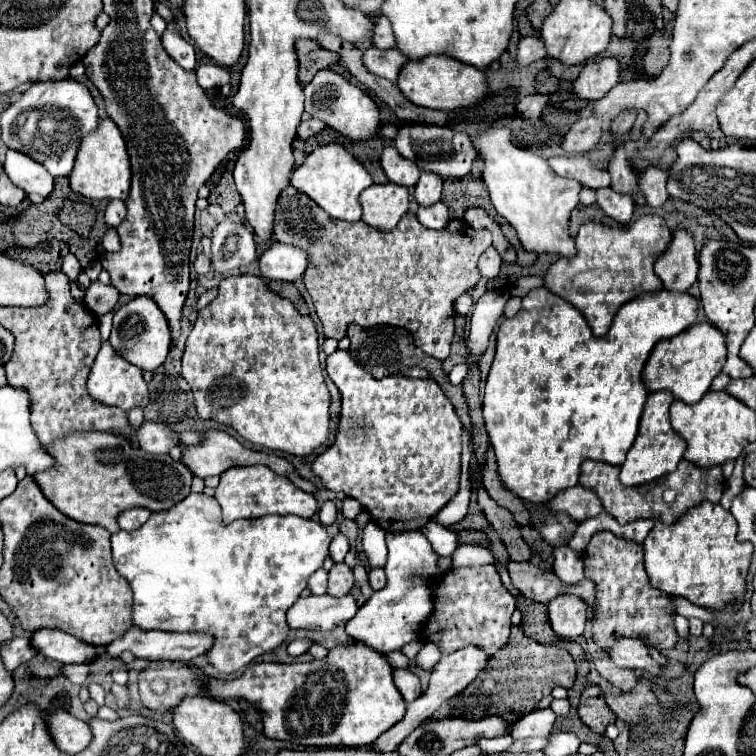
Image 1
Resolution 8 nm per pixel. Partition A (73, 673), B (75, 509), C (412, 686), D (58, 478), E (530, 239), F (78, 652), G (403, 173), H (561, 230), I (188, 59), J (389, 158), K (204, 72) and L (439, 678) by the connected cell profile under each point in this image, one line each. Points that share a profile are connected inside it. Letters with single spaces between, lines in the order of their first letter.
A
B D
C
E H
F
G J
I
K
L

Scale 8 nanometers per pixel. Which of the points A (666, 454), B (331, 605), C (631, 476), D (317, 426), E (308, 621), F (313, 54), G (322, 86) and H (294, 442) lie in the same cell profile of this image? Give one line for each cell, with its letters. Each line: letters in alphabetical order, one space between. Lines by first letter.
A C
B E
D H
F
G

